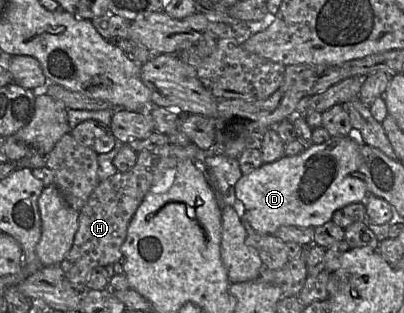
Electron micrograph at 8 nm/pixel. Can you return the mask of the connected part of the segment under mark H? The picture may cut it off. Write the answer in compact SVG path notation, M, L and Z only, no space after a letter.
M258 129L248 137L238 138L232 144L214 143L212 150L203 150L194 144L187 146L168 144L138 153L135 166L127 172L117 172L106 180L99 182L79 211L79 226L71 250L59 264L71 285L79 293L89 289L87 282L96 267L114 264L122 257L121 246L126 239L130 221L151 188L169 169L176 168L186 160L204 161L208 154L221 154L238 159L248 149L260 149L262 138L267 129Z

